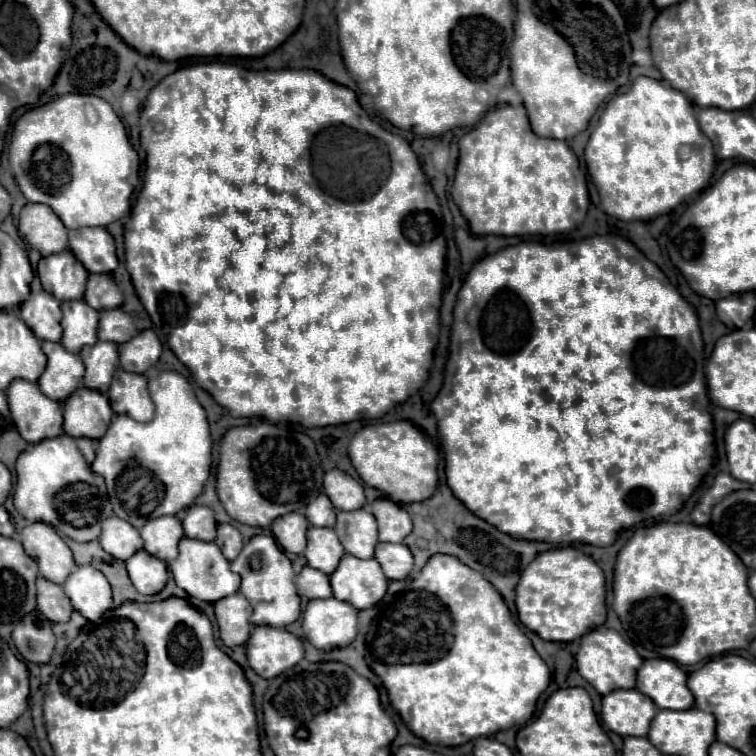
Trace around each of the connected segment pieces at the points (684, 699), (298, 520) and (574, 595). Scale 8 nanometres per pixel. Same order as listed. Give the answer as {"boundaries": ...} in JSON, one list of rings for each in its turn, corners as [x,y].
{"boundaries":[[[[652,658],[638,670],[636,688],[650,696],[660,709],[688,710],[694,696],[686,686],[686,672],[668,658]]],[[[292,512],[284,514],[284,518],[276,518],[272,524],[272,534],[278,540],[278,544],[284,548],[284,552],[302,554],[306,548],[306,530],[308,520],[304,514]]],[[[554,548],[538,554],[522,572],[516,586],[516,608],[520,622],[542,640],[572,642],[606,622],[604,570],[584,552]]]]}

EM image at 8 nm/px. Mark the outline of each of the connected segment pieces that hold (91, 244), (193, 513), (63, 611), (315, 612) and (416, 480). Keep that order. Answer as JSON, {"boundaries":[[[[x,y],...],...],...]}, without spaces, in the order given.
{"boundaries":[[[[102,226],[68,230],[68,244],[88,272],[110,274],[118,266],[114,238]]],[[[190,506],[182,518],[182,526],[188,538],[196,538],[202,542],[212,542],[216,538],[216,520],[214,512],[208,506]]],[[[38,578],[36,586],[38,586],[38,610],[50,622],[68,622],[74,608],[70,604],[70,598],[64,594],[62,586],[48,582],[46,578]]],[[[336,598],[310,600],[302,614],[302,630],[308,642],[320,650],[346,648],[358,634],[358,610]]],[[[408,420],[364,426],[354,434],[348,456],[368,486],[382,490],[398,504],[428,500],[438,486],[438,450],[432,440]]]]}

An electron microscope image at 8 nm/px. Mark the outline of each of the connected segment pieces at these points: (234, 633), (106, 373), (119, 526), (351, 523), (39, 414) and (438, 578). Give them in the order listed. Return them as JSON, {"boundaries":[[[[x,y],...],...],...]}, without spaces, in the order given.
{"boundaries":[[[[240,592],[216,602],[214,612],[220,628],[220,640],[226,646],[240,646],[248,640],[252,628],[250,626],[252,606]]],[[[96,342],[84,346],[80,358],[86,366],[84,386],[106,394],[118,366],[118,346],[114,342]]],[[[110,516],[108,522],[104,522],[104,530],[100,534],[100,546],[114,558],[128,560],[136,550],[144,546],[144,542],[140,538],[140,532],[132,524],[124,522],[122,518]]],[[[360,508],[354,512],[338,512],[334,526],[344,550],[356,558],[372,558],[378,544],[376,518],[370,510]]],[[[16,380],[6,390],[12,418],[20,436],[28,442],[42,442],[60,436],[62,430],[62,404],[50,400],[40,388],[28,380]]],[[[434,554],[428,564],[422,568],[422,572],[418,574],[418,578],[414,578],[404,592],[384,600],[378,604],[378,616],[372,622],[372,628],[366,636],[366,660],[370,664],[370,668],[380,676],[382,684],[388,690],[390,702],[392,706],[400,712],[402,720],[406,722],[406,726],[422,740],[430,742],[430,744],[442,744],[442,746],[460,746],[466,744],[470,740],[476,740],[480,736],[492,736],[500,730],[508,730],[512,726],[520,726],[526,724],[534,710],[536,710],[536,700],[540,698],[540,694],[548,688],[550,684],[550,670],[546,666],[546,662],[540,658],[540,654],[534,650],[530,638],[520,630],[520,626],[512,620],[512,614],[504,602],[504,598],[498,594],[498,590],[482,576],[476,574],[476,570],[464,566],[458,558],[448,556],[448,554]]]]}

